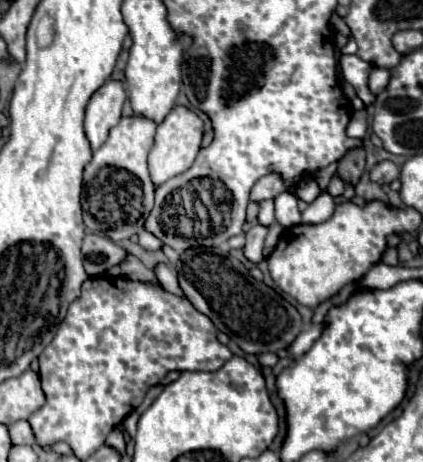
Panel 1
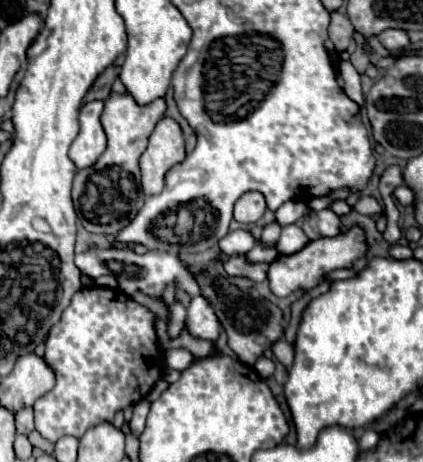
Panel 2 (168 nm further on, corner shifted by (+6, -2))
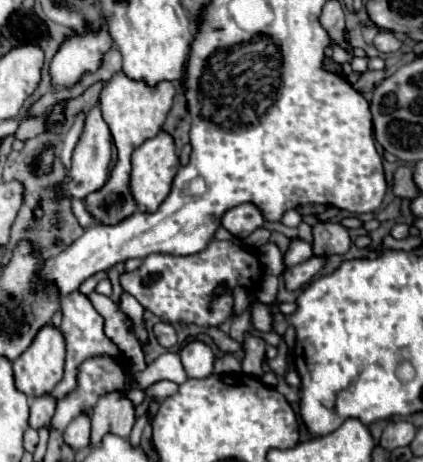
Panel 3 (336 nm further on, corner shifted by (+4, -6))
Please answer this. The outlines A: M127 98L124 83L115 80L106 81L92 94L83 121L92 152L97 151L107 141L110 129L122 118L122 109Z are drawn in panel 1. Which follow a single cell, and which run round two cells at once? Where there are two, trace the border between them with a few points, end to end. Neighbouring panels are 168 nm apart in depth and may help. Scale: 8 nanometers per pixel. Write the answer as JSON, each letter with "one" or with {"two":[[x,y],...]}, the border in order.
{"A":"one"}

